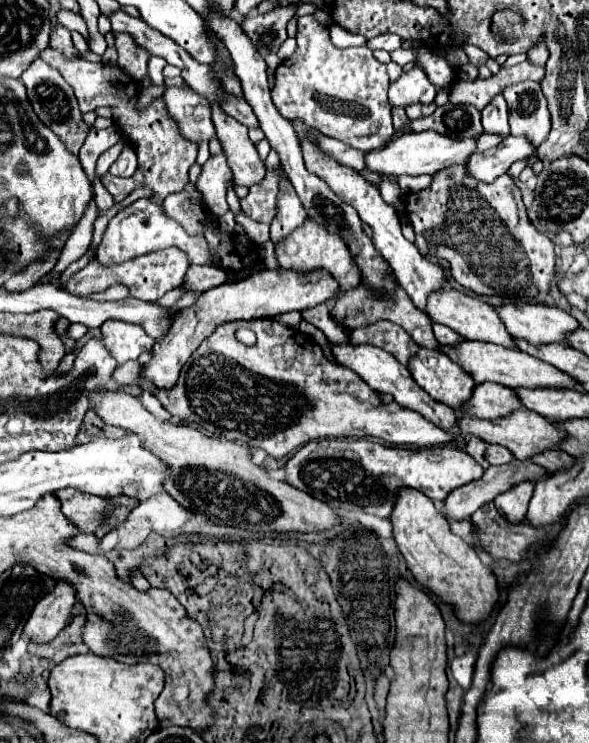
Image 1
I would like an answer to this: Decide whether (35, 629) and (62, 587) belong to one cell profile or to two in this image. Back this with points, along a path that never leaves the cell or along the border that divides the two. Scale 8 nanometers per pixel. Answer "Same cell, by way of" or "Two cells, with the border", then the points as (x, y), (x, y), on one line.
Same cell, by way of (43, 624), (55, 605), (63, 600)

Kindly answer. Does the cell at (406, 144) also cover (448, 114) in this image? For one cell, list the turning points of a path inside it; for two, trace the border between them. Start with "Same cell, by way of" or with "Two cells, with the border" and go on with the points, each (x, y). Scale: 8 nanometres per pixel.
Two cells, with the border (402, 134), (433, 130), (437, 133), (442, 133), (444, 136), (452, 137), (456, 140), (470, 140), (471, 137), (478, 136)

